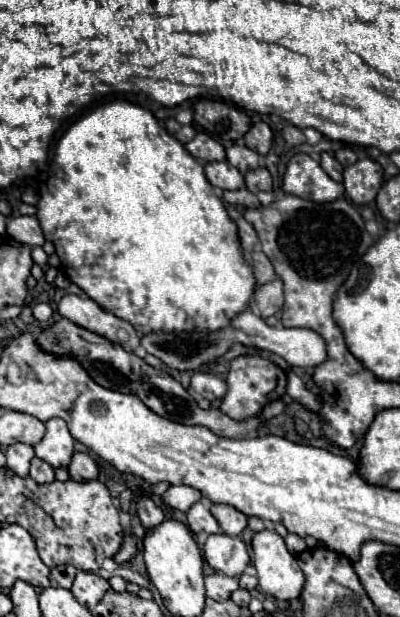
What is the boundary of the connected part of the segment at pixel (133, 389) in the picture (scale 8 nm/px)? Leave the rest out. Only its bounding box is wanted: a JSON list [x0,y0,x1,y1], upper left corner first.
[36,320,260,438]

